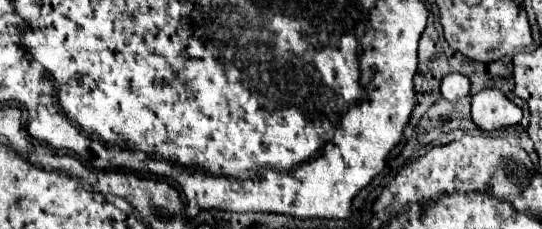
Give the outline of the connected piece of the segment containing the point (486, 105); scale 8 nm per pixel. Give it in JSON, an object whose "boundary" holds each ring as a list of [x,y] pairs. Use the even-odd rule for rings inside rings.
{"boundary":[[[486,88],[472,96],[472,120],[482,130],[498,130],[518,124],[522,110],[500,90]]]}

